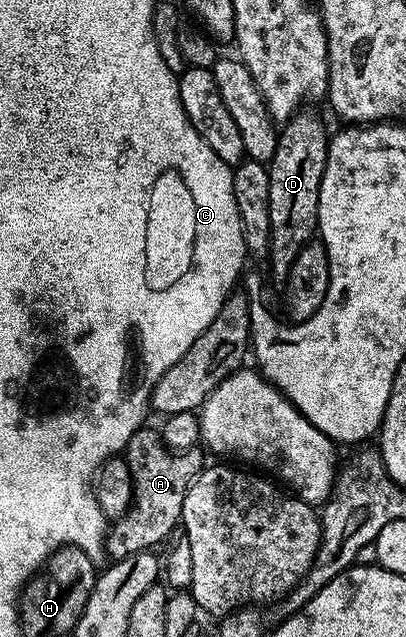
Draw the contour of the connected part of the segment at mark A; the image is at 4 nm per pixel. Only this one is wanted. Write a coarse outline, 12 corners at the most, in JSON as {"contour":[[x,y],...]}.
{"contour":[[137,430],[123,451],[129,511],[108,527],[113,560],[178,529],[200,449],[171,451]]}

